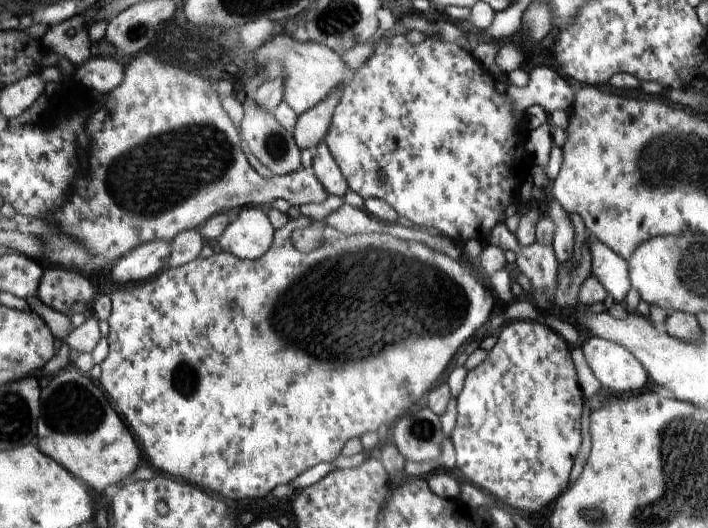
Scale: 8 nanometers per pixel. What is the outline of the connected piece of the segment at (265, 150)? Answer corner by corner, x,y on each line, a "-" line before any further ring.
252,100
242,103
244,116
240,122
242,140
246,141
246,146
250,152
260,160
274,175
285,175
296,172
301,167
301,150
296,146
293,133
286,132
278,122
276,122
273,110
262,108

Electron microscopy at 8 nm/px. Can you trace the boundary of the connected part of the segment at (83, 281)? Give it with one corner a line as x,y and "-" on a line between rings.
50,268
43,270
42,280
38,284
38,297
48,308
66,315
78,302
91,302
94,297
92,288
89,276
84,272

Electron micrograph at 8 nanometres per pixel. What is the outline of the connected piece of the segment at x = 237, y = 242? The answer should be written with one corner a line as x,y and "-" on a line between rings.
243,207
218,240
224,252
254,261
272,248
276,228
259,207

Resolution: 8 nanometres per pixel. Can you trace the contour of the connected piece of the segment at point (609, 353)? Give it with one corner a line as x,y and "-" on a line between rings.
592,336
579,350
582,350
601,386
613,392
614,396
632,395
648,380
645,367
640,366
641,361
624,346
612,344
609,339

